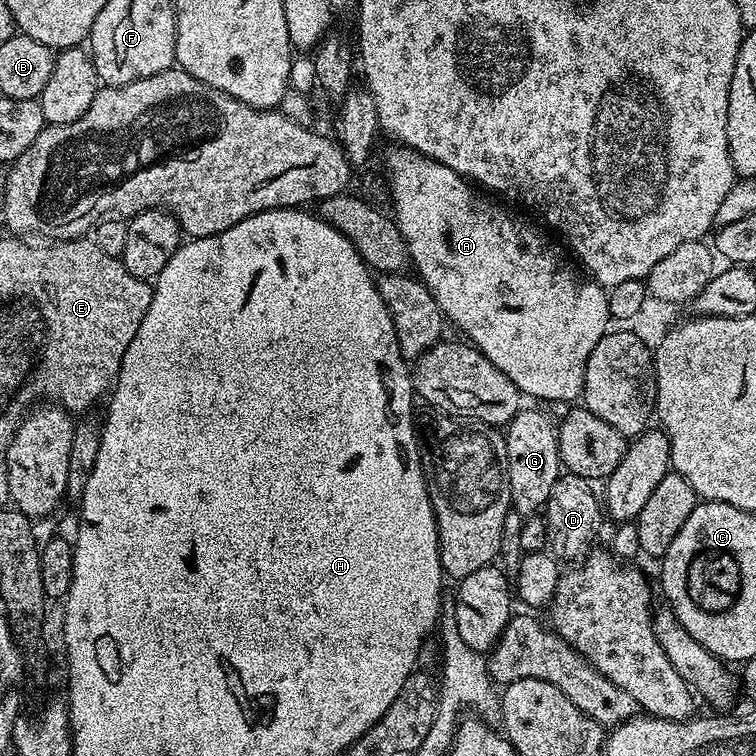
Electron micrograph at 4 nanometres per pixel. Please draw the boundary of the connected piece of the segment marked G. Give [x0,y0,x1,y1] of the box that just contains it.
[504,407,562,518]

